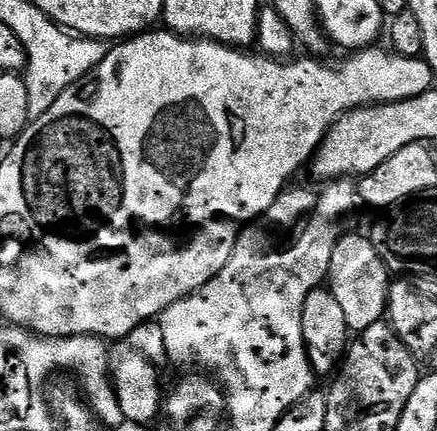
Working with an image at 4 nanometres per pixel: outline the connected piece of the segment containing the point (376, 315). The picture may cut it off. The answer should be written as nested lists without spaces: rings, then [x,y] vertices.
[[[344,233],[341,236],[333,249],[333,261],[327,270],[326,282],[345,312],[348,332],[358,333],[369,329],[369,325],[380,322],[386,316],[387,298],[393,279],[383,263],[383,258],[366,234]]]

